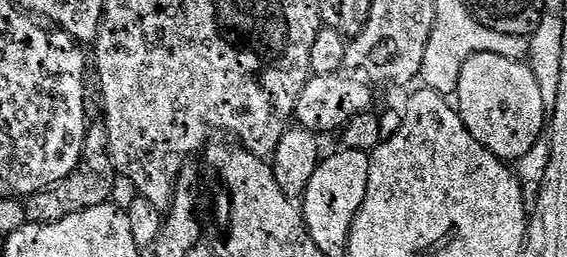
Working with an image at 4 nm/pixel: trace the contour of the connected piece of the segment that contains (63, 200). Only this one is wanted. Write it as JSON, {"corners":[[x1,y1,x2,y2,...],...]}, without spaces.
{"corners":[[87,126,86,140,80,153,80,161,64,181,60,181,55,187,48,187,45,191,37,191,25,196,24,219,27,223,55,223,64,221,64,217,72,217,72,213,80,213,84,209,92,209,96,205,104,205,111,202,113,181,116,172,112,153,108,145,108,133,105,126]]}

